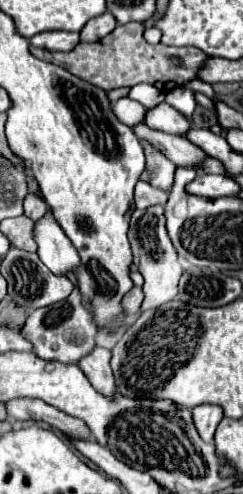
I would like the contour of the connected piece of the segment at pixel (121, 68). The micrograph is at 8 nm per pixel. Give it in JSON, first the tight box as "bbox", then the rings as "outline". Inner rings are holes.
{"bbox":[31,23,209,91],"outline":[[[137,23],[119,25],[113,33],[109,33],[105,39],[95,43],[79,43],[69,53],[51,53],[45,49],[31,47],[31,53],[37,59],[57,63],[65,67],[69,73],[105,89],[111,91],[115,87],[133,87],[139,83],[151,83],[163,91],[171,91],[173,87],[181,87],[193,79],[197,79],[197,73],[203,69],[205,61],[209,59],[203,51],[197,47],[167,47],[163,43],[151,45],[143,37],[145,27],[137,27]],[[169,55],[181,57],[181,67],[175,67],[167,61]]]}

